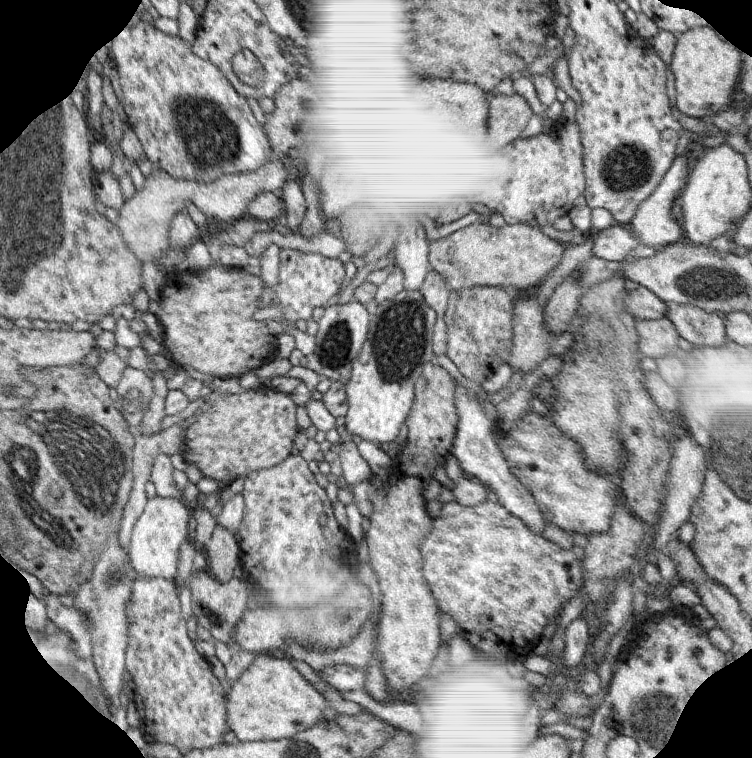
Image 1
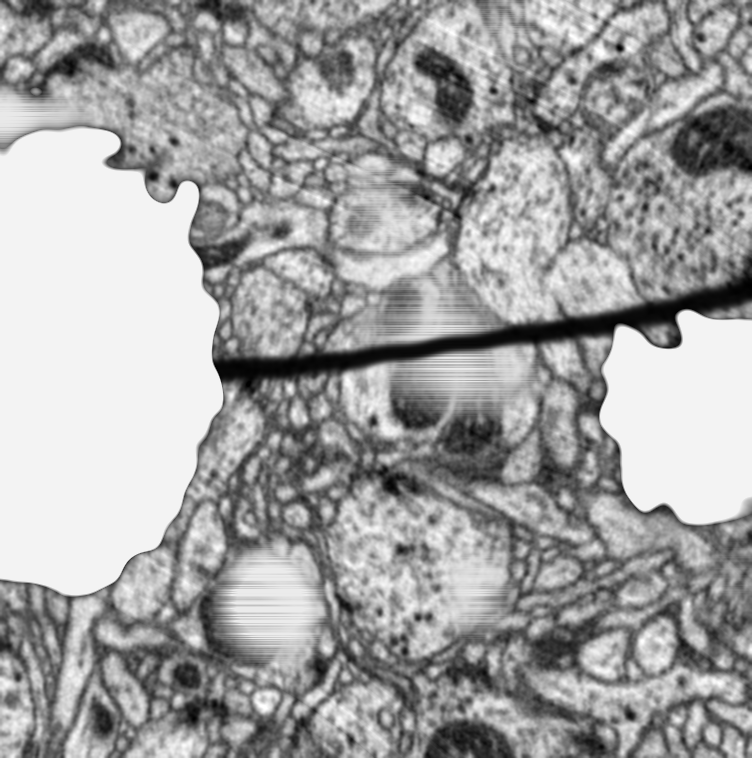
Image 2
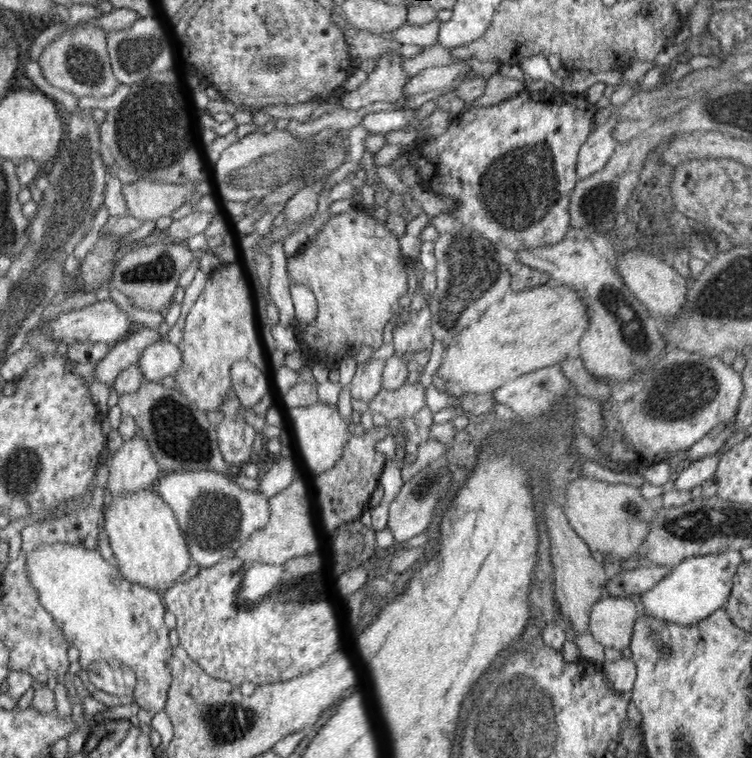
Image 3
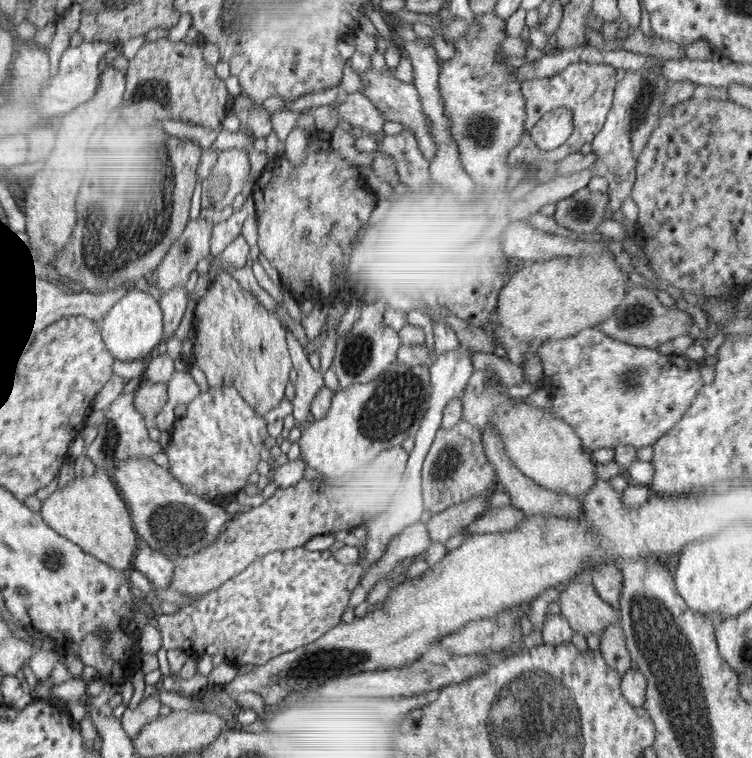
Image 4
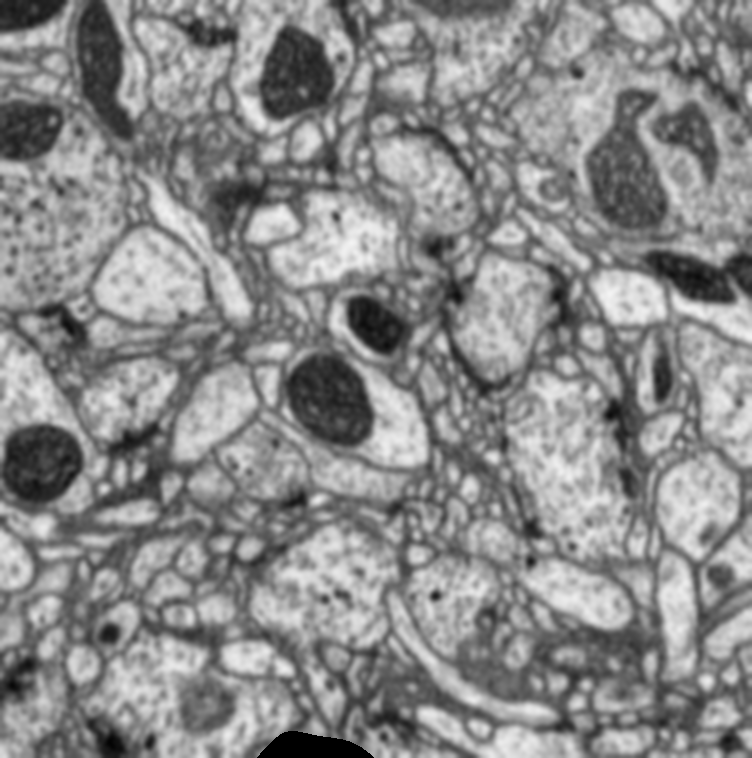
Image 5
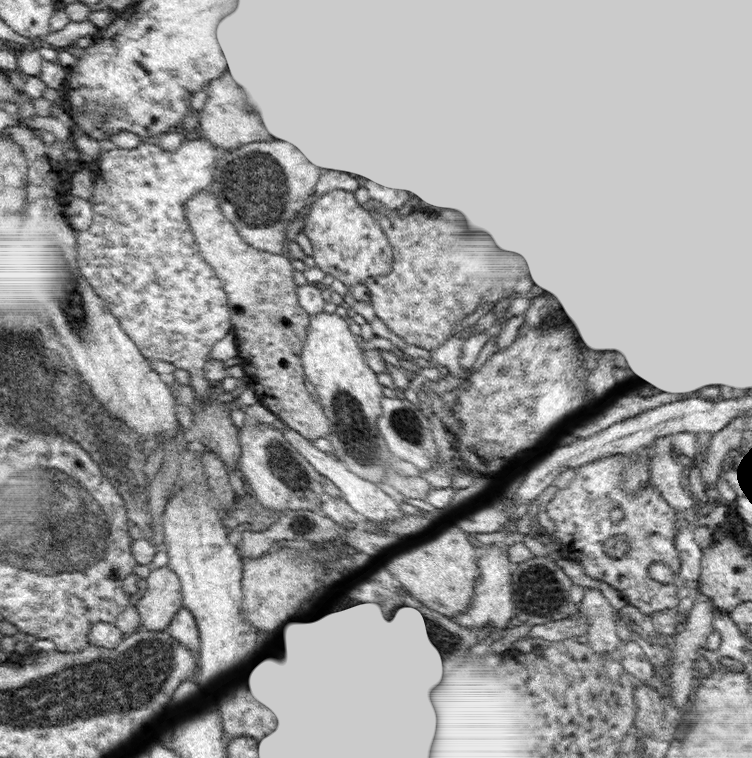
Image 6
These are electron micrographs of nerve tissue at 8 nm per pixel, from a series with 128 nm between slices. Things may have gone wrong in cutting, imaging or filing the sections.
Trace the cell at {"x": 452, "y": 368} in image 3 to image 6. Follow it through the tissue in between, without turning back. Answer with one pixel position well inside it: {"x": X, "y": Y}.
{"x": 428, "y": 556}

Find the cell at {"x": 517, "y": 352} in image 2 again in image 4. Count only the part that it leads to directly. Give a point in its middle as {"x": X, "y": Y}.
{"x": 541, "y": 444}

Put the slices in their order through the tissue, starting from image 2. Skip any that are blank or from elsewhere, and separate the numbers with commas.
2, 5, 1, 4, 6, 3

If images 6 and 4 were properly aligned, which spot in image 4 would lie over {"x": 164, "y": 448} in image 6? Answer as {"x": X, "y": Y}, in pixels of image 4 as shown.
{"x": 445, "y": 598}

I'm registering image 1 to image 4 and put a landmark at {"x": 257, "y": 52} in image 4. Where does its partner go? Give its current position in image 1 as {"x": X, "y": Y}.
{"x": 72, "y": 290}

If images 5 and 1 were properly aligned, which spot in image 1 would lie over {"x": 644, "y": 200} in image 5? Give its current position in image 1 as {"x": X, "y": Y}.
{"x": 87, "y": 482}

